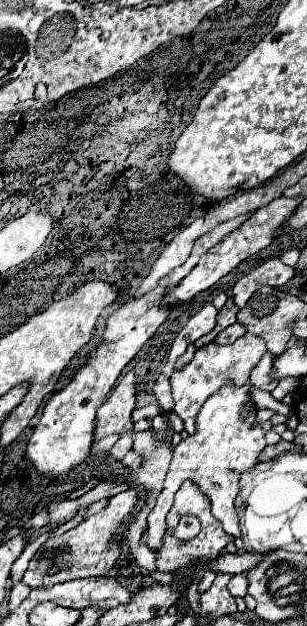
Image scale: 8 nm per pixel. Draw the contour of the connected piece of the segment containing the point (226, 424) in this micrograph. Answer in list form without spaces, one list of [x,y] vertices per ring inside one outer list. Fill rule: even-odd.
[[[250,383],[246,385],[224,385],[220,391],[212,393],[196,415],[196,433],[188,435],[174,447],[170,469],[164,479],[164,489],[158,495],[156,507],[148,515],[148,547],[156,551],[162,545],[162,535],[166,529],[166,513],[174,503],[174,493],[180,485],[190,479],[200,485],[212,501],[212,515],[224,525],[232,537],[240,537],[238,517],[234,511],[234,497],[238,493],[238,481],[242,473],[258,463],[258,455],[264,451],[266,439],[264,429],[256,423],[256,407],[250,397]],[[248,411],[248,415],[242,415]]]

